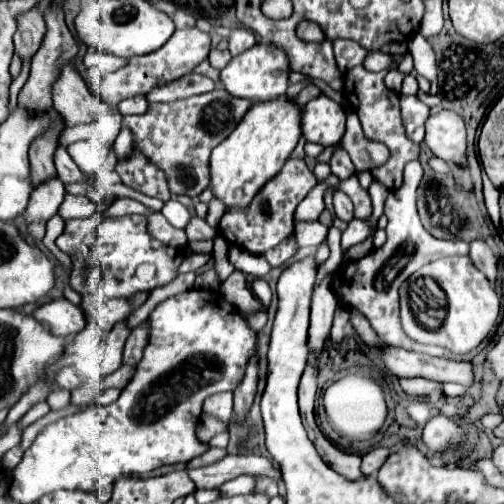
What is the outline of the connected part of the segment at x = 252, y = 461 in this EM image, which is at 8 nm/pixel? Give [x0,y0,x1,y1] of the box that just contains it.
[189,454,283,490]

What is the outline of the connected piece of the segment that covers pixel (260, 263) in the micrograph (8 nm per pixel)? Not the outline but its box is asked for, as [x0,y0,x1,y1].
[227,246,271,278]

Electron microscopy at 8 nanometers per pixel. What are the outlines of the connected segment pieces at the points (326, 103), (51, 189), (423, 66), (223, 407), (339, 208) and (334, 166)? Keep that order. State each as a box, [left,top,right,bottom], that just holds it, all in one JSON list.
[[301,94,345,146],[25,176,65,222],[407,34,439,95],[203,392,233,424],[333,190,353,222],[329,146,353,180]]

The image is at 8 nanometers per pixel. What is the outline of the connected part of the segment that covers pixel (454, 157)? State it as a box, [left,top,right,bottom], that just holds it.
[425,110,465,164]

